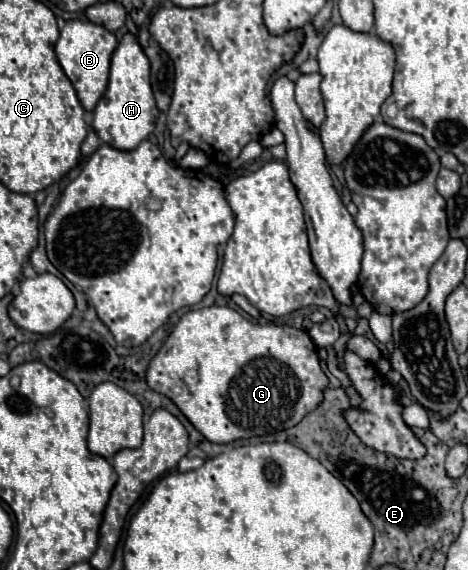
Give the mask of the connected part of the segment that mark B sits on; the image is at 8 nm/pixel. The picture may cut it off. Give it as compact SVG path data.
M70 20L70 22L66 22L66 26L60 32L60 38L56 42L58 62L64 68L66 76L70 78L70 82L78 94L78 100L82 102L82 106L88 112L94 110L94 106L106 92L108 74L110 74L110 58L112 58L112 52L116 50L116 44L118 44L118 40L112 32L108 32L106 28L92 24L92 22Z

